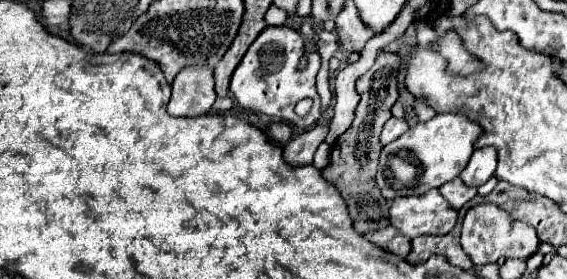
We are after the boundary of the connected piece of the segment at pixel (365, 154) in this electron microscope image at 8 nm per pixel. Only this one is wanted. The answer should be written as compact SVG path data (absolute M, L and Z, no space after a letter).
M377 54L375 64L355 82L355 88L361 96L361 102L355 110L355 120L349 126L347 132L343 132L333 148L331 148L331 162L327 168L321 170L323 178L331 182L347 202L349 214L353 222L363 222L367 228L355 228L359 234L365 234L369 230L381 230L389 226L389 204L383 200L377 184L375 184L375 170L379 162L381 142L379 134L383 124L391 118L391 106L397 100L397 72L399 72L399 56L397 54Z

